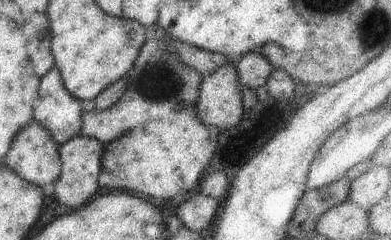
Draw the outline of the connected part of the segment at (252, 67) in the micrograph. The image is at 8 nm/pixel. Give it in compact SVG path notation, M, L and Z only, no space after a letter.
M260 49L245 53L235 61L234 65L241 87L255 90L265 85L274 70L273 65L262 55Z

